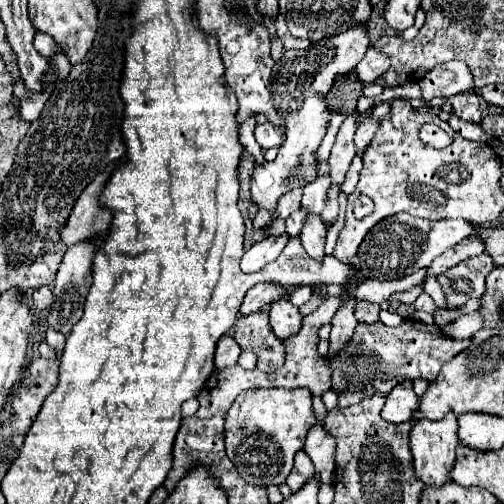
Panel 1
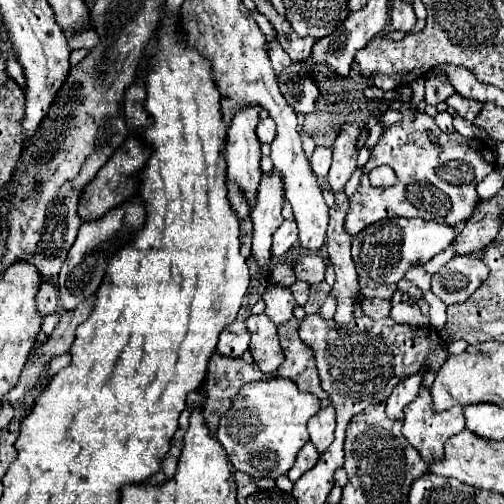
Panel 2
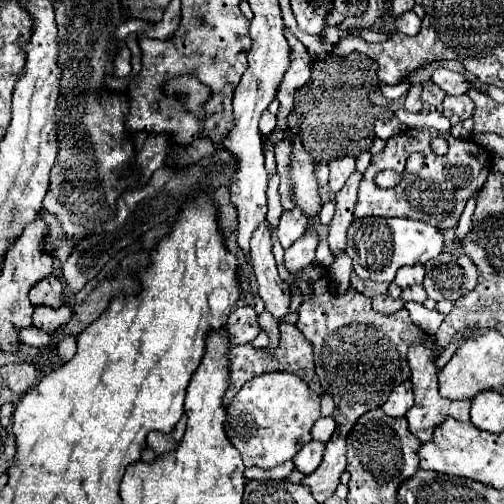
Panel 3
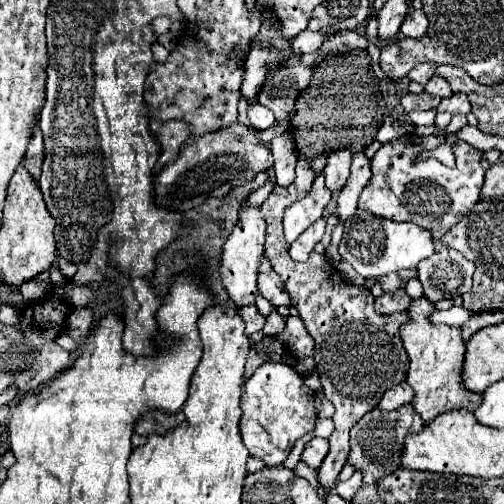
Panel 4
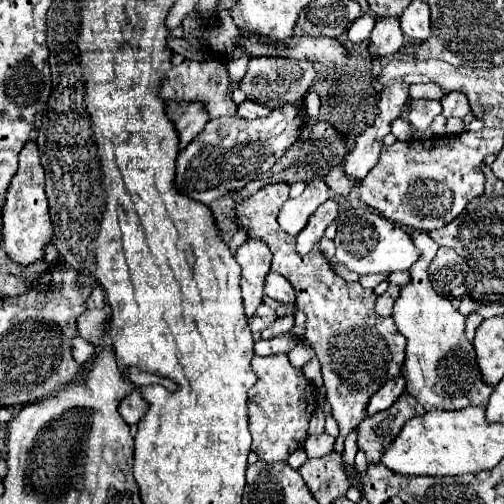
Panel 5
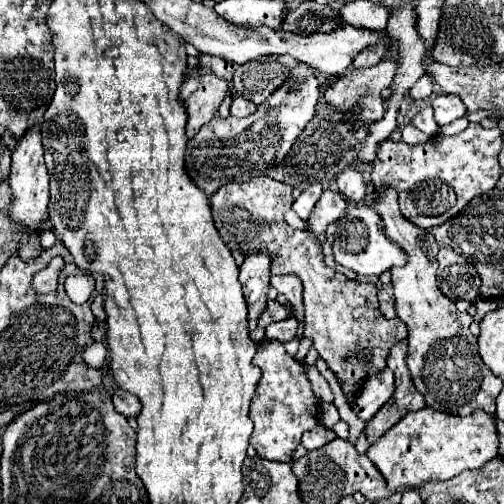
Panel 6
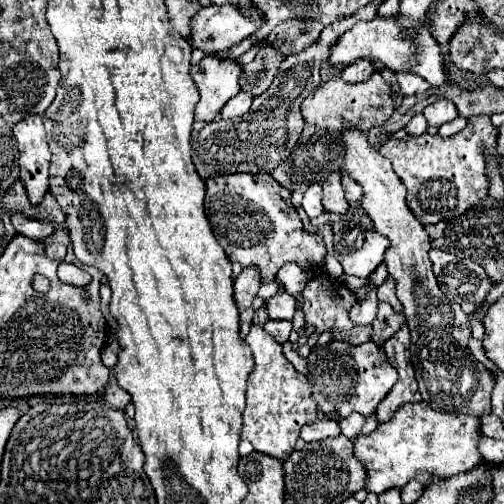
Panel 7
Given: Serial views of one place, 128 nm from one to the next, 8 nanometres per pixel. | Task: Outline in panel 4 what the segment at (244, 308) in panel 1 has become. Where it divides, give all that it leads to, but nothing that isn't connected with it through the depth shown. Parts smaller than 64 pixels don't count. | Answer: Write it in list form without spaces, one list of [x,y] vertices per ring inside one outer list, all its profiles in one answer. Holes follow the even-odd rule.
[[[318,218],[306,232],[302,232],[302,234],[296,238],[296,242],[290,244],[290,250],[288,250],[290,258],[296,260],[296,262],[308,260],[310,252],[314,250],[314,246],[322,240],[324,230],[326,230],[326,218]]]

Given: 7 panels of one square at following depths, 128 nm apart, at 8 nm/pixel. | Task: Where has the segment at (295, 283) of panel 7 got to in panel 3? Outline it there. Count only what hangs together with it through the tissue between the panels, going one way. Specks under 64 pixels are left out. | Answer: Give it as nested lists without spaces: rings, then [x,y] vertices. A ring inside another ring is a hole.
[[[264,222],[250,240],[250,254],[252,254],[252,268],[256,274],[258,294],[266,304],[266,310],[282,320],[290,306],[290,290],[284,284],[284,280],[278,276],[276,262],[272,256],[272,242],[270,242],[270,230]]]

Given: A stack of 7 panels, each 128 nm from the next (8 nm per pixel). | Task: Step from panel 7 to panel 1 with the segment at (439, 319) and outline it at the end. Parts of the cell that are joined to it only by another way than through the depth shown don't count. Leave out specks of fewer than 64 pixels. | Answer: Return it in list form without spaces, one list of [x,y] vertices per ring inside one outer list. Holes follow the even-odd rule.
[[[414,412],[412,420],[416,420],[416,424],[412,424],[412,432],[410,432],[410,448],[412,448],[412,456],[414,456],[414,470],[416,476],[424,482],[424,484],[434,484],[434,486],[442,486],[446,482],[450,482],[448,472],[454,466],[456,460],[456,446],[458,446],[458,418],[454,412],[448,412],[448,416],[444,416],[442,420],[424,420],[420,416],[420,412]]]

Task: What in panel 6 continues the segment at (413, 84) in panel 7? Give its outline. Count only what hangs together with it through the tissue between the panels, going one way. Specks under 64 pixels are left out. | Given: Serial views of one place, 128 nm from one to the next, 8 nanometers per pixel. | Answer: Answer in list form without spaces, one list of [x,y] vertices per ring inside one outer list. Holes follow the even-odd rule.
[[[422,76],[420,80],[418,80],[418,84],[410,90],[410,96],[414,98],[414,100],[422,100],[422,98],[428,98],[432,94],[432,80],[430,80],[430,76]]]

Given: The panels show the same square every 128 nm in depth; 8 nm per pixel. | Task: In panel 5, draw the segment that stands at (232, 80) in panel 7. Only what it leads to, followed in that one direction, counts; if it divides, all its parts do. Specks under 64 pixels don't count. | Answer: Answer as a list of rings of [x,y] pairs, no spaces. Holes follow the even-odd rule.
[[[166,104],[166,112],[180,136],[180,150],[184,150],[208,122],[204,104]]]

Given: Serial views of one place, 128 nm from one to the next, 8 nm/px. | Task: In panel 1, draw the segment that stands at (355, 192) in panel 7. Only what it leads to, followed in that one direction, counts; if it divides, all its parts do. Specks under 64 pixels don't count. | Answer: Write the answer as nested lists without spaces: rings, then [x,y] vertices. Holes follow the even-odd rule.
[[[346,116],[346,120],[342,122],[342,126],[338,130],[336,142],[332,146],[332,154],[330,154],[328,166],[330,166],[332,184],[336,184],[336,186],[340,186],[344,182],[346,172],[350,168],[350,162],[356,156],[356,144],[354,144],[356,124],[358,124],[356,116]]]

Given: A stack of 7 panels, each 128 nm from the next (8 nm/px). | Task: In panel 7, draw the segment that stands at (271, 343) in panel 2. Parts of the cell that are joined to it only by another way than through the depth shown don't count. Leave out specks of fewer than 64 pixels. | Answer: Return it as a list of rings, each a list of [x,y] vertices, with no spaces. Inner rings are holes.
[[[268,320],[268,322],[264,324],[264,330],[266,330],[276,342],[284,344],[284,342],[288,340],[290,330],[292,330],[292,322],[288,322],[288,320]]]

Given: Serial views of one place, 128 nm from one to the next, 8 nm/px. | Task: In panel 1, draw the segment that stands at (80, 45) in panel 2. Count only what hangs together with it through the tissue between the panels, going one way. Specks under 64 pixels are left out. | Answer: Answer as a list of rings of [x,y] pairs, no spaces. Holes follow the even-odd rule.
[[[39,31],[35,34],[33,44],[36,50],[44,57],[52,57],[53,54],[60,52],[60,48],[53,38]]]

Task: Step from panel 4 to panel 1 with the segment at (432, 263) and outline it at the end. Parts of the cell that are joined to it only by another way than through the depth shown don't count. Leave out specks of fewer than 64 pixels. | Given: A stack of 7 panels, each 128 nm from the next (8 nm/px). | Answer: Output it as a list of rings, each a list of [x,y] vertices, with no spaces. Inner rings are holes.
[[[484,252],[440,274],[438,282],[446,296],[446,304],[454,310],[466,304],[470,298],[480,298],[486,290],[486,276],[492,272],[492,268],[492,256]]]

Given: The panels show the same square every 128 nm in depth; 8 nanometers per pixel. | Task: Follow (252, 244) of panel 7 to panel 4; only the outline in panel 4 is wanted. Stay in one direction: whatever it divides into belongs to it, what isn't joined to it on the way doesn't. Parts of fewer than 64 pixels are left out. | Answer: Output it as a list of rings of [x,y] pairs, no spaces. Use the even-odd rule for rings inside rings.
[[[300,160],[300,170],[294,182],[286,188],[276,186],[270,192],[266,200],[268,260],[272,262],[272,268],[278,272],[288,294],[292,296],[292,306],[300,312],[300,318],[306,330],[316,340],[316,352],[314,352],[316,370],[320,374],[320,382],[326,398],[336,408],[332,416],[336,428],[328,438],[330,452],[318,470],[320,484],[332,488],[350,452],[350,444],[348,444],[350,428],[366,412],[374,410],[374,406],[378,404],[380,396],[386,390],[390,390],[394,384],[406,378],[408,354],[404,352],[398,328],[400,324],[404,324],[404,320],[408,320],[408,312],[380,316],[374,310],[374,296],[370,294],[370,290],[364,286],[354,286],[354,284],[350,286],[348,282],[344,282],[326,254],[312,252],[304,264],[294,262],[288,256],[288,242],[284,240],[284,234],[282,234],[282,214],[292,202],[300,200],[310,190],[312,180],[314,180],[314,172],[310,170],[310,164],[306,160]],[[358,324],[364,324],[364,326],[358,326]]]

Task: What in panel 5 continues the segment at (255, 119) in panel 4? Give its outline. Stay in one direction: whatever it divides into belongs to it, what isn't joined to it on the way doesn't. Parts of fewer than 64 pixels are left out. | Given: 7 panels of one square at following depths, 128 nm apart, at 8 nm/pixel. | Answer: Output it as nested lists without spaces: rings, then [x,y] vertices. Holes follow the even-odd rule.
[[[244,100],[242,104],[238,104],[236,114],[242,118],[258,118],[258,116],[268,116],[270,108],[264,104],[256,104],[252,100]]]

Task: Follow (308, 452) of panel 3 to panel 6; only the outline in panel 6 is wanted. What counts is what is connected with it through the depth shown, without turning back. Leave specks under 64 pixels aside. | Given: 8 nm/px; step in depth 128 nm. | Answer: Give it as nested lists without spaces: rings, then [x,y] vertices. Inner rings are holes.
[[[318,424],[316,428],[304,432],[304,436],[302,436],[302,446],[304,446],[306,450],[316,450],[316,448],[328,444],[328,442],[334,440],[334,438],[336,438],[334,430],[330,430],[330,428]]]

